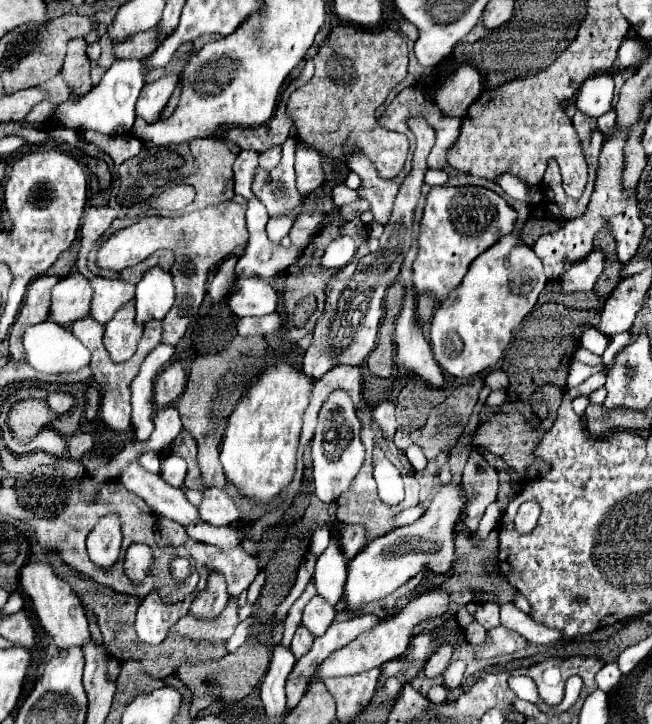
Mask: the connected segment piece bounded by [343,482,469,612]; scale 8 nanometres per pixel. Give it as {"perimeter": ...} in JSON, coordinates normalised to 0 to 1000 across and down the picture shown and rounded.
{"perimeter":[[[689,666],[667,682],[664,696],[658,696],[652,710],[640,721],[606,729],[594,740],[584,740],[575,749],[563,751],[532,782],[532,807],[526,815],[532,845],[544,845],[563,831],[597,823],[646,787],[686,793],[698,779],[698,738],[716,696],[719,682],[713,680],[710,666]]]}

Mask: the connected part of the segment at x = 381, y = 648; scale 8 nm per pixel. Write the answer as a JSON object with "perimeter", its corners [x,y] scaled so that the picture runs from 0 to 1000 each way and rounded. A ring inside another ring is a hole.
{"perimeter":[[[658,815],[646,823],[640,823],[637,829],[630,829],[615,845],[584,856],[581,862],[575,862],[566,873],[557,873],[551,876],[538,890],[526,892],[520,901],[511,901],[498,914],[495,914],[495,923],[489,923],[489,928],[483,931],[483,939],[495,939],[502,934],[532,934],[532,931],[551,931],[551,928],[560,928],[560,925],[569,925],[569,923],[581,923],[587,920],[594,912],[603,912],[609,906],[615,906],[630,881],[633,881],[633,867],[640,867],[643,862],[649,859],[658,859],[658,856],[670,856],[676,854],[689,840],[689,818],[686,815]]]}

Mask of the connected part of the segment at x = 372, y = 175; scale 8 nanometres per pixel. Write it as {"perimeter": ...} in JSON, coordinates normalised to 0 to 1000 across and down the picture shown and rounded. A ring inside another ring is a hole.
{"perimeter":[[[554,210],[538,213],[535,221],[532,221],[538,238],[544,238],[554,246],[554,260],[548,262],[551,271],[560,273],[569,282],[569,290],[575,296],[575,304],[584,307],[587,312],[600,301],[603,279],[606,279],[606,271],[612,265],[615,251],[621,249],[624,238],[630,238],[630,218],[633,218],[633,210],[627,210],[624,224],[621,224],[621,232],[606,246],[600,246],[600,249],[587,249],[578,240],[572,224],[560,224],[560,213],[554,213]]]}

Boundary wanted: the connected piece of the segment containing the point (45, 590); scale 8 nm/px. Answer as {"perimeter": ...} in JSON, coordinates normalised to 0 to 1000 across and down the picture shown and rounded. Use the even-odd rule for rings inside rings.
{"perimeter":[[[44,773],[29,793],[29,804],[35,818],[51,829],[54,845],[63,856],[63,865],[81,878],[84,890],[90,898],[103,898],[109,892],[124,892],[130,884],[137,884],[137,865],[133,865],[133,851],[127,843],[127,834],[118,823],[118,818],[109,815],[109,809],[94,801],[81,782],[72,773]]]}

